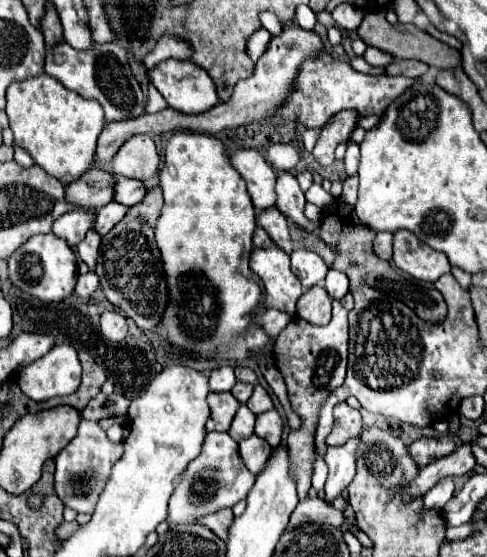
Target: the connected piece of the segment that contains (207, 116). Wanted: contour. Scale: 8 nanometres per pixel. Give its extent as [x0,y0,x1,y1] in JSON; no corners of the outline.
[94,27,324,171]

